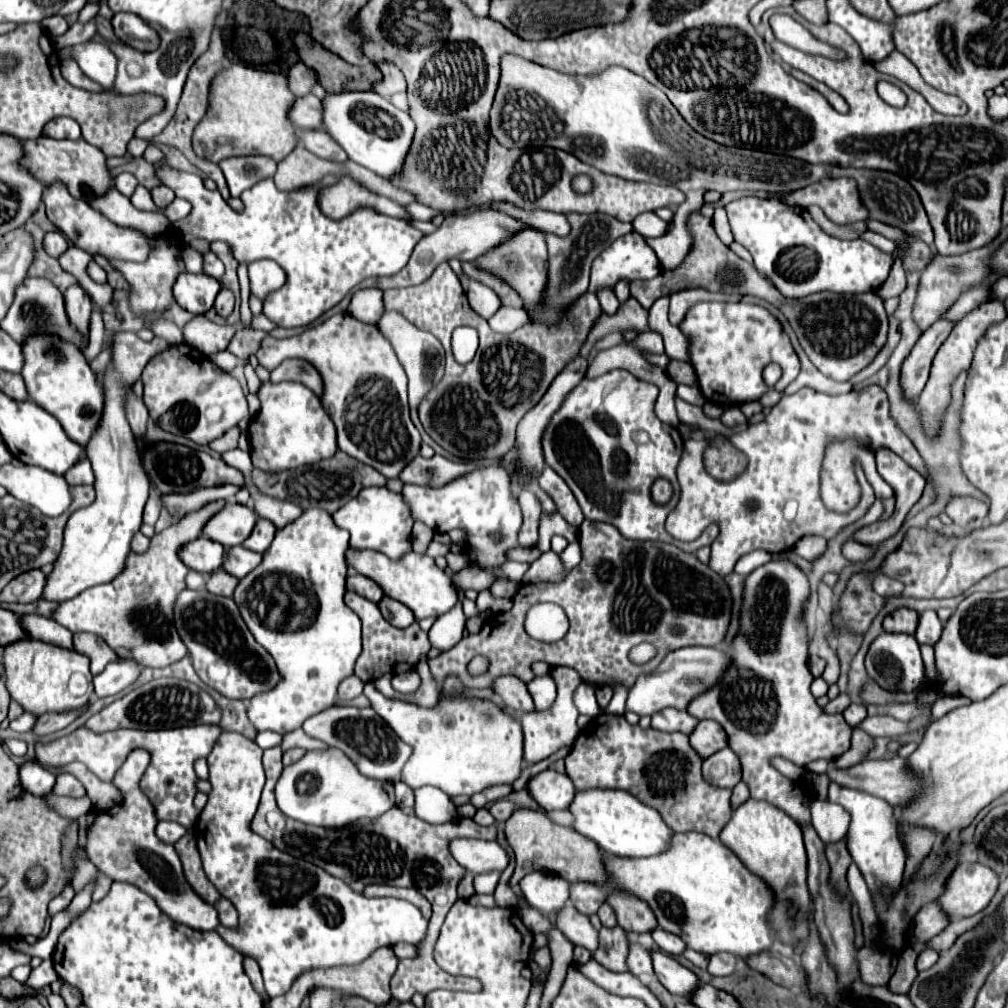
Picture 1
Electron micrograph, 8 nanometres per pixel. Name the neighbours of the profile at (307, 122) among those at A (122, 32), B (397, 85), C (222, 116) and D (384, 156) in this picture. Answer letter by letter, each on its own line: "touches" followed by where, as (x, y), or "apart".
A: apart
B: apart
C: touches (287, 114)
D: touches (321, 114)

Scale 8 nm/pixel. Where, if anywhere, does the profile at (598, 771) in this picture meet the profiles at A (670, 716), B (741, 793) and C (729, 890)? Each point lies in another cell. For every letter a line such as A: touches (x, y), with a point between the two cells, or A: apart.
A: touches (669, 731)
B: touches (729, 800)
C: touches (697, 831)

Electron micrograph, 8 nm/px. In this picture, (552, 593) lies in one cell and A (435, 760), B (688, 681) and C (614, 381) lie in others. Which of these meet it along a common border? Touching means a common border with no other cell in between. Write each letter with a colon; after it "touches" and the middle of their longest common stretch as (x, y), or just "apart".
A: touches (458, 676)
B: touches (669, 654)
C: touches (638, 539)

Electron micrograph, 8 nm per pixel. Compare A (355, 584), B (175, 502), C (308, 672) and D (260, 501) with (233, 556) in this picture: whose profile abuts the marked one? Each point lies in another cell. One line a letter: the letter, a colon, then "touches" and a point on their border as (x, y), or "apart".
A: apart
B: apart
C: touches (254, 567)
D: apart

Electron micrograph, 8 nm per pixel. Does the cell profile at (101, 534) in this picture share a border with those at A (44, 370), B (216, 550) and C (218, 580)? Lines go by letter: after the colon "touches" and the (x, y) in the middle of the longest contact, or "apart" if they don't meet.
A: touches (100, 415)
B: apart
C: apart

